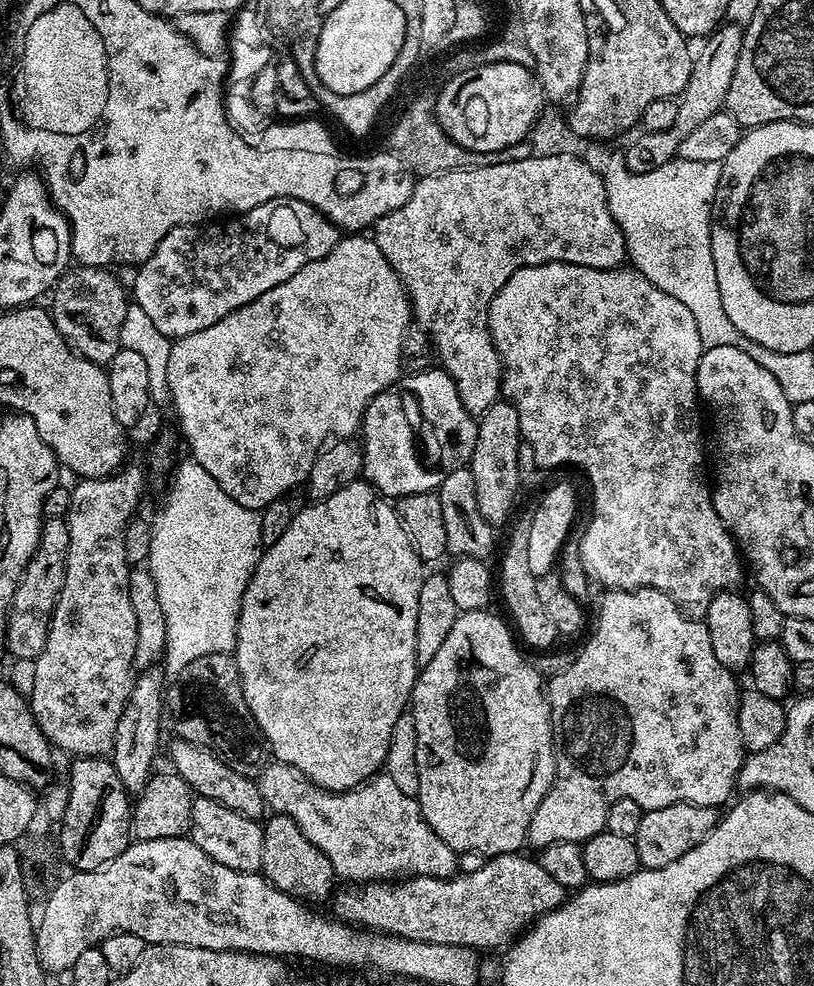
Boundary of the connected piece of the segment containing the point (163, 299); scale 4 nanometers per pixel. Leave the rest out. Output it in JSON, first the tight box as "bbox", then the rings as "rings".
{"bbox":[135,198,342,338],"rings":[[[278,198],[277,200],[271,200],[270,202],[262,202],[258,206],[251,208],[249,212],[241,212],[235,218],[224,218],[221,220],[224,220],[221,224],[201,222],[199,224],[184,224],[181,228],[170,230],[170,234],[166,234],[166,238],[162,238],[162,242],[156,244],[154,254],[150,254],[150,258],[135,269],[135,307],[137,304],[137,306],[144,311],[145,318],[148,319],[162,335],[172,336],[171,338],[179,338],[181,336],[189,336],[190,334],[198,334],[198,330],[206,330],[206,326],[214,326],[214,322],[226,318],[226,314],[230,314],[234,310],[238,310],[242,306],[254,302],[254,298],[266,294],[266,290],[270,290],[274,286],[286,282],[286,278],[298,274],[298,270],[302,270],[302,266],[306,266],[310,262],[322,258],[326,254],[330,254],[330,250],[334,250],[334,246],[342,239],[341,229],[329,222],[318,209],[301,200],[295,200],[294,198]]]}

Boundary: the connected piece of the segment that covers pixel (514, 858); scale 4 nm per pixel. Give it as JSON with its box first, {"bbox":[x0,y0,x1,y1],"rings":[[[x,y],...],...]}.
{"bbox":[331,852,566,950],"rings":[[[511,852],[483,861],[481,868],[473,872],[461,871],[448,878],[433,876],[410,876],[399,882],[373,882],[363,886],[344,886],[335,893],[331,901],[335,919],[345,924],[363,926],[372,932],[384,932],[388,936],[401,936],[407,940],[421,940],[435,944],[449,944],[481,950],[480,948],[503,949],[512,943],[525,928],[540,916],[545,916],[566,899],[566,890],[546,870],[542,870],[539,859]]]}

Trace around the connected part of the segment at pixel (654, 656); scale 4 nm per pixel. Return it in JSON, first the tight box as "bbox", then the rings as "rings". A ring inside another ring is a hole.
{"bbox":[528,588,745,850],"rings":[[[635,588],[629,592],[621,592],[619,590],[608,590],[603,593],[605,596],[600,600],[600,613],[596,616],[596,629],[592,632],[592,637],[584,644],[584,649],[573,659],[571,666],[566,670],[562,670],[557,676],[551,677],[546,684],[546,695],[548,698],[548,706],[552,710],[552,746],[556,750],[556,782],[546,794],[546,798],[542,798],[542,802],[538,806],[538,810],[534,810],[534,818],[528,827],[529,845],[533,844],[536,850],[550,846],[554,842],[574,842],[583,845],[584,841],[594,838],[594,834],[604,831],[606,826],[606,810],[610,810],[610,806],[614,802],[618,802],[618,798],[634,798],[634,802],[638,802],[638,806],[645,810],[650,808],[661,808],[662,806],[674,806],[675,804],[697,804],[698,806],[710,806],[719,809],[720,804],[727,805],[729,803],[728,795],[735,789],[738,784],[740,768],[744,764],[745,750],[742,746],[742,738],[738,734],[738,702],[742,691],[741,685],[736,685],[737,677],[726,666],[722,666],[722,662],[718,662],[718,658],[714,658],[714,646],[710,646],[710,634],[708,633],[708,625],[703,619],[693,618],[683,612],[680,607],[669,598],[665,592],[659,592],[653,588]]]}

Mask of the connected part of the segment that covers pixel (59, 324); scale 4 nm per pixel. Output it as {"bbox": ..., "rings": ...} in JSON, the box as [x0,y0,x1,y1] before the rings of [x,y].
{"bbox":[50,267,130,366],"rings":[[[69,267],[50,293],[52,321],[62,338],[82,358],[101,366],[108,365],[122,347],[120,331],[128,316],[128,304],[130,308],[129,293],[124,293],[119,278],[112,272],[115,271],[107,267]]]}

